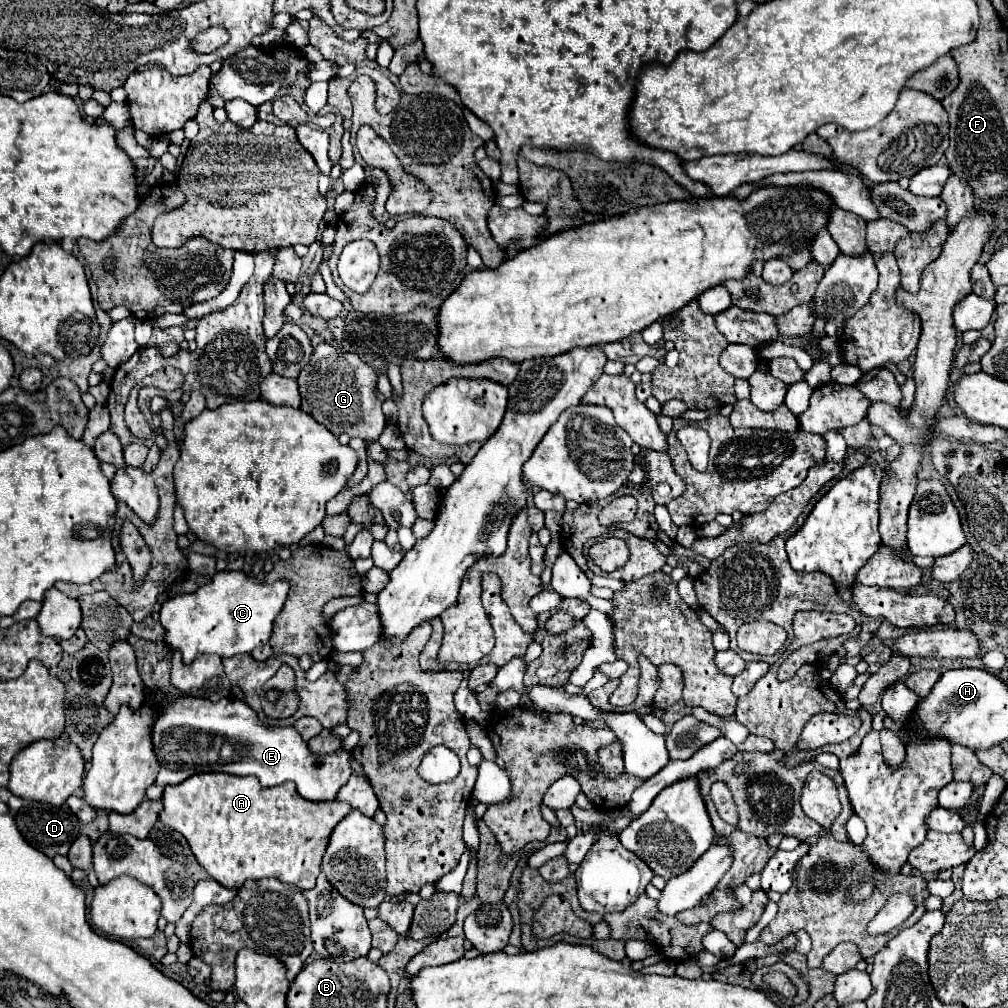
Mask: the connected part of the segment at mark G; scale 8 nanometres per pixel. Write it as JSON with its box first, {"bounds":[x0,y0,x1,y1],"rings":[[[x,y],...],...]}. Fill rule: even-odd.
{"bounds":[298,342,386,440],"rings":[[[326,342],[314,348],[310,364],[300,372],[298,386],[302,394],[302,410],[324,424],[332,434],[358,436],[362,440],[378,440],[386,428],[386,416],[382,414],[382,402],[376,396],[378,376],[374,368],[362,362],[352,352],[342,352]]]}

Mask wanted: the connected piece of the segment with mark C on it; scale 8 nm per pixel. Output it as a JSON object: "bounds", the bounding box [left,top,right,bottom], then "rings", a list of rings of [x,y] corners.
{"bounds":[160,572,288,664],"rings":[[[218,572],[210,584],[198,588],[192,594],[178,594],[166,600],[160,608],[160,624],[164,628],[164,642],[182,654],[184,664],[190,664],[198,654],[218,654],[218,656],[236,656],[252,652],[254,648],[268,642],[272,634],[272,622],[282,610],[288,596],[288,582],[258,584],[246,578],[244,572]]]}

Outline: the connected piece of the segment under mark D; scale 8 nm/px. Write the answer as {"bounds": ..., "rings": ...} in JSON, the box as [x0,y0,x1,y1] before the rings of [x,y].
{"bounds":[14,800,80,858],"rings":[[[26,800],[24,806],[16,812],[14,818],[16,818],[16,826],[18,826],[20,834],[24,836],[24,840],[28,844],[32,844],[36,850],[40,850],[42,854],[46,854],[48,858],[54,858],[58,854],[66,856],[70,846],[72,846],[72,842],[80,834],[80,820],[74,816],[74,812],[70,812],[68,804],[52,806],[52,804]]]}

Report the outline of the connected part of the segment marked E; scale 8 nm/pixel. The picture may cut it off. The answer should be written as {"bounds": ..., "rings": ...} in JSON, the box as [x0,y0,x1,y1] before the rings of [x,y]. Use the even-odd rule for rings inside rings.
{"bounds":[146,690,352,802],"rings":[[[146,690],[150,700],[156,706],[156,720],[152,724],[152,746],[156,752],[156,758],[160,762],[160,772],[156,778],[156,784],[168,786],[168,784],[180,784],[186,778],[200,774],[200,772],[226,772],[226,774],[238,774],[248,776],[254,774],[262,786],[278,786],[282,782],[296,782],[298,794],[312,802],[330,802],[336,800],[338,790],[346,780],[352,776],[350,768],[350,754],[344,750],[338,750],[334,754],[326,756],[314,756],[306,742],[300,738],[300,734],[294,728],[272,728],[264,726],[256,712],[236,698],[224,698],[218,702],[204,702],[194,696],[166,696],[162,690]]]}

